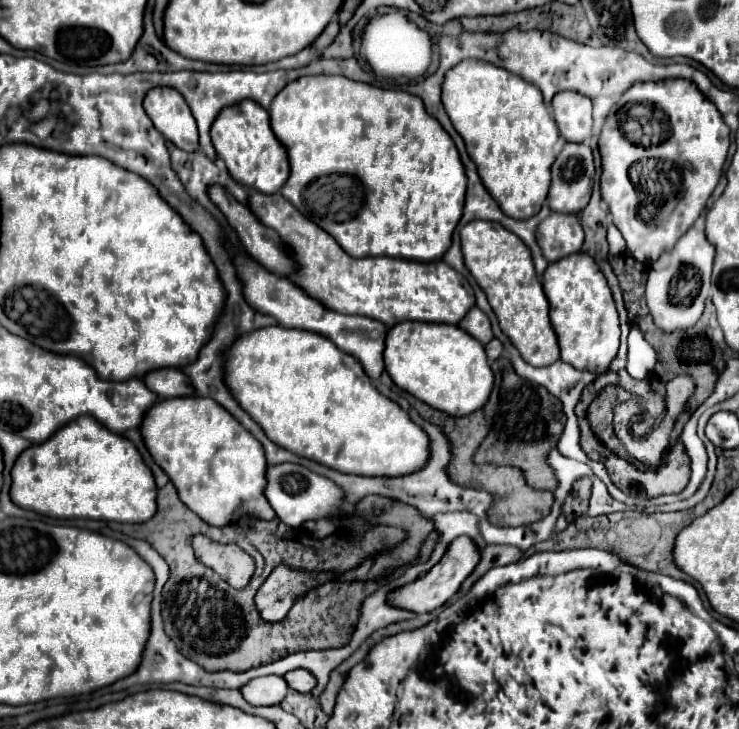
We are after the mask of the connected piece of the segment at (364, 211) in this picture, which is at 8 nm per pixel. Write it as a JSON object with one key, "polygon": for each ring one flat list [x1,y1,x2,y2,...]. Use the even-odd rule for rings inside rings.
{"polygon":[[318,75,318,77,300,77,292,83,288,83,272,101,270,105,270,125,274,135,280,139,280,143,288,151,290,159,290,177,282,187,282,195,298,207,298,211,316,223,318,227,326,229,344,251,348,251,352,257,378,257,378,255,388,255,388,257,400,257,400,259,412,259,412,261,436,261,440,259,452,243,452,231,458,225,462,217,462,203,466,195,466,173,464,165,460,161,460,155,450,139,450,135,440,127,440,123,430,117,424,109,422,99,404,93,404,91,390,91,390,89,380,89,372,87,368,83,352,81,348,77,340,75]]}

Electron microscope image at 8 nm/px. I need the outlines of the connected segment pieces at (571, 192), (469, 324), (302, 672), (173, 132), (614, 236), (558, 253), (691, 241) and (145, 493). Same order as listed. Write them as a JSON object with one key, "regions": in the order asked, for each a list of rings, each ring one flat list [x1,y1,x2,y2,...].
{"regions":[[[566,143,552,165,552,187,548,193,552,211,582,211,592,195,594,157,586,143]],[[472,307,468,311,468,315,460,321,460,327,464,331,468,331,474,339,478,339,482,345,486,345,486,343,490,343,490,339,494,339,490,319,478,307]],[[294,669,294,671,286,673,284,679,290,685,290,689,300,691,300,693,310,693,316,687,314,675,310,675,310,671,306,671,306,669]],[[154,87,144,99,144,109,166,141,182,147,182,151,198,151,196,119,176,89]],[[614,225,608,227,608,245,610,255,620,255,626,250,626,242]],[[552,213,536,229,536,241,548,259,554,263,570,253,580,251,582,247,582,225,576,215,558,215]],[[690,227,672,249,664,251,660,259,652,265,646,287,646,303,654,325,658,325,666,333,682,331,692,327,702,311,704,301,710,291,710,273,714,259,714,245,706,239,706,235,694,227]],[[90,415,70,421,46,443,32,445,12,469,12,501,52,519,100,519,142,523,156,513,156,483,142,455,122,435,106,431]]]}

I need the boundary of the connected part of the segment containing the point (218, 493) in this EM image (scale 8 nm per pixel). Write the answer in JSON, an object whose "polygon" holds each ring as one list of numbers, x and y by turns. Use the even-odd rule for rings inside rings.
{"polygon":[[158,399,148,411,140,433,154,461,174,483,182,503,212,527,236,523,236,511,266,521,276,517,264,495,268,463,262,445,214,399]]}

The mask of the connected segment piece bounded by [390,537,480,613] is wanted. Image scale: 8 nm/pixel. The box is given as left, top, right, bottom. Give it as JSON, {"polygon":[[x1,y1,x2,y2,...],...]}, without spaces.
{"polygon":[[458,537,454,539,454,543,450,543,448,551,444,553,442,561,438,565,434,565,430,569,430,573,426,573,424,577,416,579,414,583,394,591,390,595,390,603,396,607,402,607,402,609,408,609,408,611,416,611,416,613,430,613,438,607,442,607,448,599,452,599,452,595,460,589,460,585,472,575,472,571,476,569,476,565,480,563,480,549,474,541,466,539,466,537]]}

